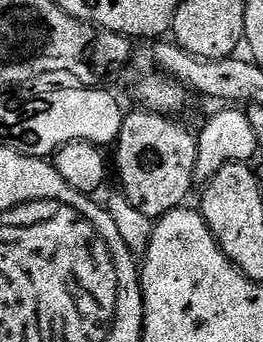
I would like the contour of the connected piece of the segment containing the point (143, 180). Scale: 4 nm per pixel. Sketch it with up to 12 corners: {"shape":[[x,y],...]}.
{"shape":[[129,111],[115,150],[120,190],[154,221],[195,186],[197,135]]}

